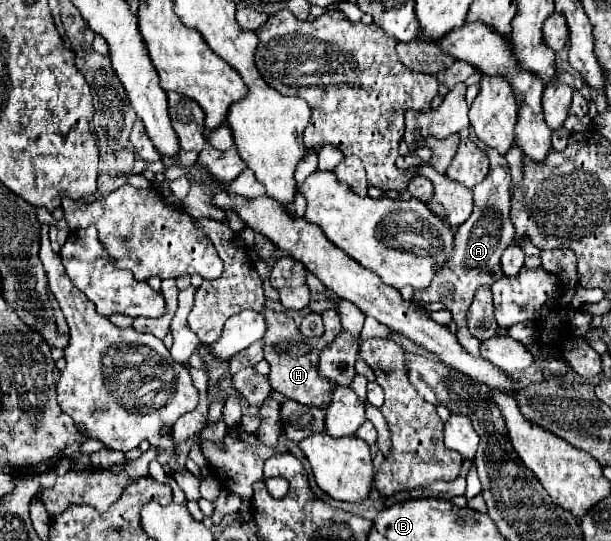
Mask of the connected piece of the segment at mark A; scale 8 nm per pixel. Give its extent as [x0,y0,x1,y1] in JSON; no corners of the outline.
[413,127,515,355]

